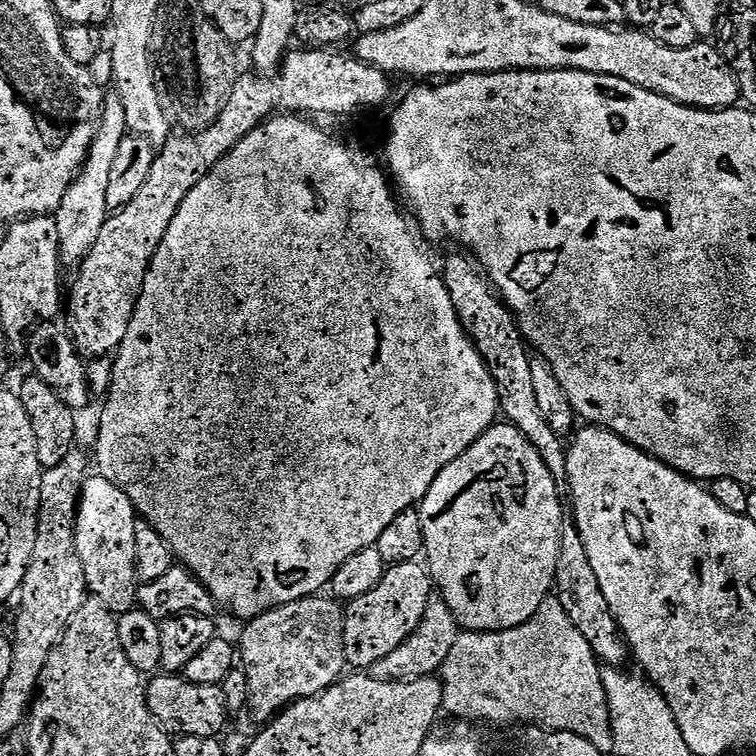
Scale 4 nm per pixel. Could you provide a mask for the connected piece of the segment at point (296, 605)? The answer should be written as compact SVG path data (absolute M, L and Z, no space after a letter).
M324 594L307 596L281 608L263 612L243 625L238 642L238 660L248 683L247 707L260 722L268 722L289 704L305 700L308 696L319 696L331 688L346 672L344 659L344 608L335 599Z

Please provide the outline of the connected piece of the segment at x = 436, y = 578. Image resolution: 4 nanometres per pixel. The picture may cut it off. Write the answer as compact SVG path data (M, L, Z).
M493 426L485 430L458 459L450 462L450 466L446 466L446 470L442 470L442 474L438 474L438 478L434 478L430 490L418 505L418 511L420 511L418 519L423 536L422 552L425 557L428 555L428 560L426 559L428 574L432 578L433 585L438 589L439 599L444 600L446 606L450 606L450 610L457 622L460 623L461 629L470 632L510 630L514 626L522 626L530 618L534 618L534 614L538 614L538 606L542 606L542 602L553 591L556 582L560 534L566 524L564 521L564 516L566 520L566 508L565 505L564 508L560 505L560 492L556 489L559 488L558 481L546 470L546 462L542 462L538 450L534 450L532 443L517 428L500 427Z

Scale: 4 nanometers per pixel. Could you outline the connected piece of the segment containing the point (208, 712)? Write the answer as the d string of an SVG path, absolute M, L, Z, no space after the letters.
M156 674L147 681L146 695L150 714L172 738L219 737L220 731L224 728L224 723L230 720L226 708L226 693L219 684L196 685L180 674Z

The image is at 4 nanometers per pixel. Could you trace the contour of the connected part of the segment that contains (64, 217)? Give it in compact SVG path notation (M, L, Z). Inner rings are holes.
M118 98L105 103L102 108L100 132L88 148L88 159L84 161L79 175L66 190L62 202L56 207L54 223L57 226L60 243L60 262L65 269L79 269L81 263L90 254L94 242L98 242L102 234L102 226L108 221L110 209L106 206L106 189L110 186L110 166L118 155L118 146L122 146L128 132L126 114L122 110L122 102Z

